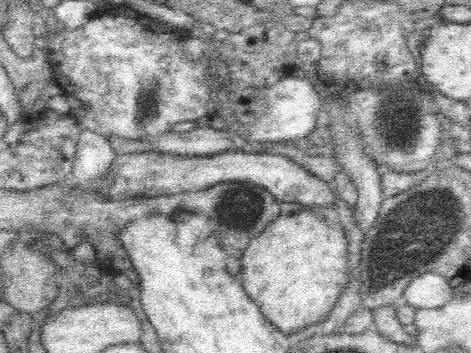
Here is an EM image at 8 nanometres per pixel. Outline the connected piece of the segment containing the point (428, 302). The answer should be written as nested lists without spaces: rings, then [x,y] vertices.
[[[426,272],[424,276],[418,276],[412,280],[402,296],[402,304],[408,304],[416,310],[430,310],[430,308],[442,308],[448,304],[454,296],[454,288],[448,286],[448,280],[440,274]]]

